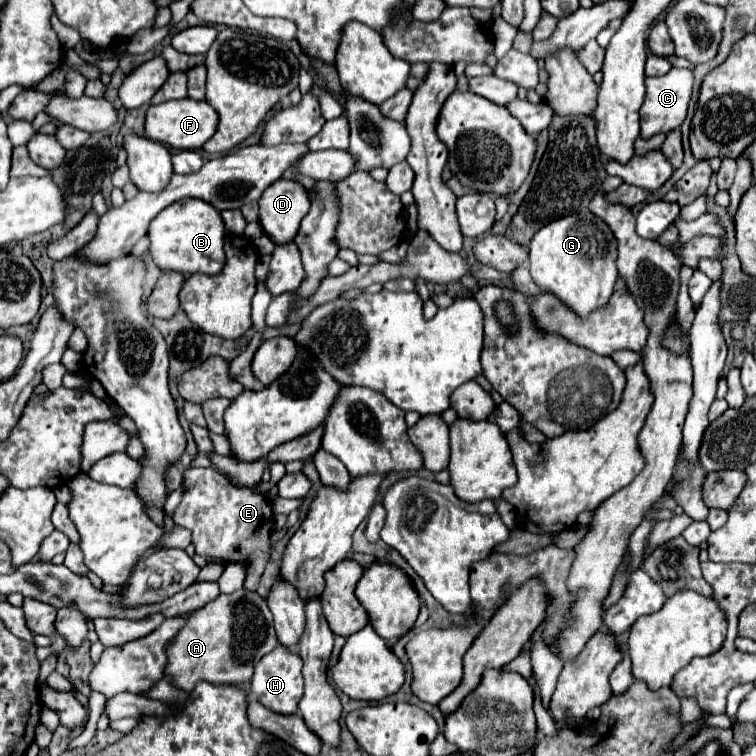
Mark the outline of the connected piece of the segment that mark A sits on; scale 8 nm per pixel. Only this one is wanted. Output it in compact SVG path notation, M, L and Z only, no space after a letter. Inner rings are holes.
M238 589L194 611L186 625L166 645L168 663L164 675L182 691L192 691L200 681L216 685L242 685L252 679L254 665L278 645L274 619L258 593Z

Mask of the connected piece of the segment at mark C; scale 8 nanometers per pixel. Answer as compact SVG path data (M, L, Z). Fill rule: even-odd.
M676 67L670 69L662 77L646 79L646 97L640 107L640 129L642 129L640 137L642 139L650 139L658 133L674 131L682 125L682 121L686 119L686 111L688 111L688 103L690 103L690 95L692 95L692 83L694 83L692 71L676 69Z

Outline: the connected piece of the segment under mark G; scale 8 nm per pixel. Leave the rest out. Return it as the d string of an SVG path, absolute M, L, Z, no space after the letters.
M584 211L556 219L542 227L528 245L530 249L530 275L534 283L558 297L576 315L584 317L604 307L614 293L618 281L618 243L614 233L594 213Z

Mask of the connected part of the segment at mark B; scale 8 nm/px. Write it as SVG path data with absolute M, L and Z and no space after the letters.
M182 199L178 203L172 203L158 217L152 219L148 227L148 239L148 253L156 267L160 267L162 271L178 271L184 277L190 277L194 273L216 275L224 267L224 221L220 213L206 201Z

